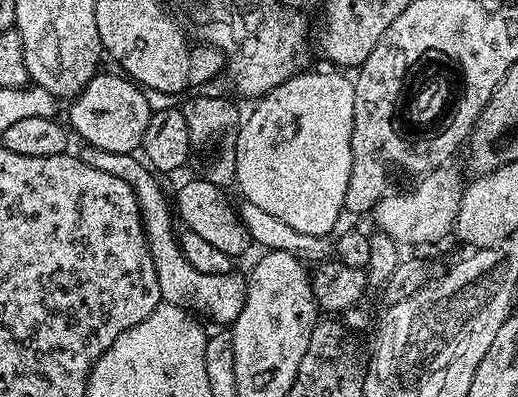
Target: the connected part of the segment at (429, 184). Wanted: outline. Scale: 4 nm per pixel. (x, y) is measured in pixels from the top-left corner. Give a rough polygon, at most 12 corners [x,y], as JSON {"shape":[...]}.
{"shape":[[425,175],[411,194],[387,193],[374,226],[406,246],[453,231],[463,179]]}

